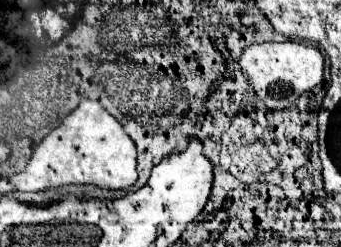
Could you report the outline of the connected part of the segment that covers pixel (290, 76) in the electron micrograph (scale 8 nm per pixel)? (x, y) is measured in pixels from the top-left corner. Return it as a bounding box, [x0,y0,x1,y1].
[239,41,323,111]

